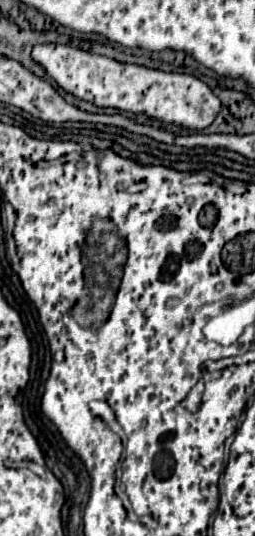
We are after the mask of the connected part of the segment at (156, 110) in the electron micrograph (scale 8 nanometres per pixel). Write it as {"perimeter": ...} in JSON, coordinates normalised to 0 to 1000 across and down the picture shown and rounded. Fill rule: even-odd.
{"perimeter":[[[145,84],[122,95],[122,110],[153,118],[247,170],[263,170],[294,185],[373,192],[404,203],[427,200],[506,211],[561,211],[576,218],[686,229],[749,244],[820,237],[867,203],[867,190],[827,174],[827,166],[757,140],[647,136],[545,121],[498,121],[263,84]]]}

